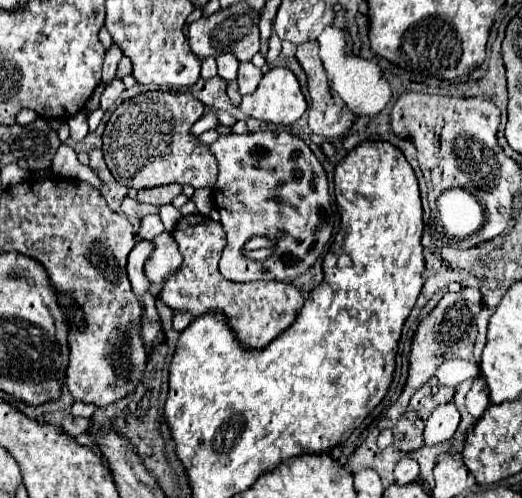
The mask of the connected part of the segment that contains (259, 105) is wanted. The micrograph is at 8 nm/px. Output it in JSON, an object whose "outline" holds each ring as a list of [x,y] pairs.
{"outline":[[[288,67],[270,69],[262,77],[258,89],[244,95],[240,103],[244,115],[276,125],[292,125],[302,117],[306,107],[298,79]]]}

